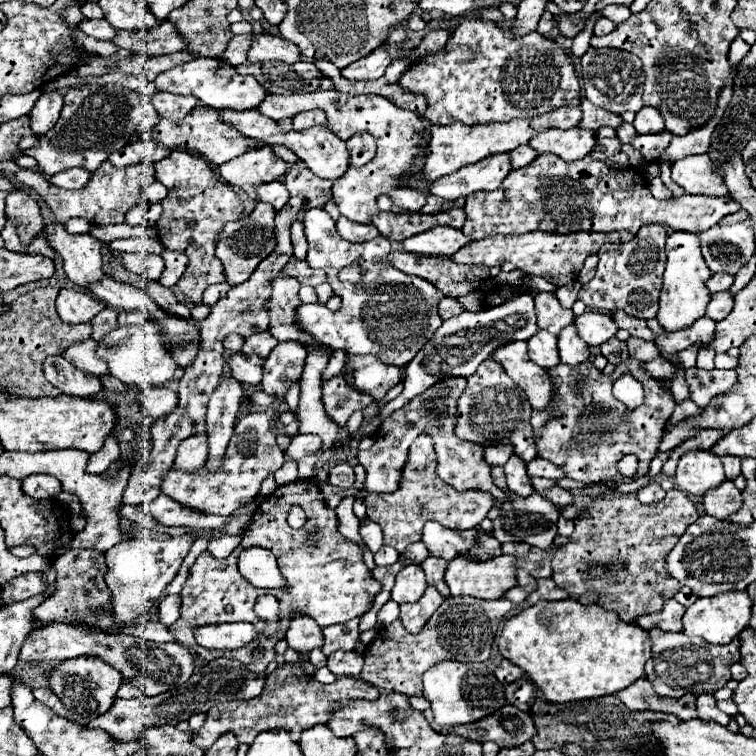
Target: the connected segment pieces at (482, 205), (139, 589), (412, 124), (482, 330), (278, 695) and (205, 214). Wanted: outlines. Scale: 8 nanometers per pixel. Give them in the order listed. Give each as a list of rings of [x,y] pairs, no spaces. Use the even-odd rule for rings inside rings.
[[[539,155],[531,165],[513,169],[509,177],[495,191],[481,191],[467,197],[463,233],[473,239],[491,235],[513,235],[529,231],[629,231],[637,233],[643,225],[659,223],[673,231],[699,233],[717,225],[725,215],[741,209],[731,197],[703,197],[681,195],[677,199],[659,201],[651,195],[647,177],[633,167],[615,169],[605,161],[585,157],[581,161],[565,163],[557,155]]]
[[[193,535],[169,537],[169,539],[139,537],[131,541],[121,541],[105,553],[107,567],[109,567],[105,581],[113,591],[113,609],[115,609],[115,621],[119,627],[135,623],[139,615],[147,613],[153,607],[153,603],[161,597],[163,589],[173,581],[193,541],[195,541]]]
[[[317,91],[317,93],[287,93],[287,95],[269,95],[263,103],[259,113],[279,121],[285,117],[295,117],[303,111],[311,109],[323,109],[327,115],[327,121],[331,125],[331,133],[335,133],[339,139],[347,141],[357,133],[371,133],[377,141],[377,153],[375,157],[363,165],[361,169],[349,169],[335,185],[333,185],[333,201],[337,203],[341,215],[345,215],[351,221],[369,223],[371,215],[377,213],[377,197],[381,193],[387,193],[393,203],[403,205],[409,211],[419,211],[425,205],[425,193],[417,191],[415,187],[405,185],[407,179],[413,177],[411,163],[413,157],[419,153],[423,143],[423,123],[421,117],[413,111],[397,109],[391,101],[385,101],[377,95],[361,95],[353,97],[349,93],[341,91]]]
[[[523,293],[523,297],[507,301],[505,305],[499,305],[499,307],[481,309],[477,313],[465,311],[457,317],[451,317],[449,321],[443,321],[443,325],[437,329],[437,333],[423,345],[423,349],[407,365],[407,369],[405,369],[407,377],[403,381],[405,389],[397,399],[393,399],[389,405],[385,405],[381,419],[385,419],[391,411],[399,409],[401,405],[411,401],[413,397],[427,391],[439,379],[469,377],[475,373],[475,369],[485,359],[489,359],[489,355],[495,349],[507,345],[509,341],[529,341],[535,333],[537,333],[535,303],[533,303],[533,297],[529,293]],[[459,331],[463,331],[463,333],[459,333]],[[455,339],[457,339],[457,343],[455,343]]]
[[[299,653],[297,663],[281,663],[273,673],[267,675],[265,689],[259,697],[253,701],[231,701],[231,703],[221,703],[213,711],[207,713],[207,719],[199,731],[193,733],[193,743],[201,749],[209,749],[213,741],[217,741],[221,735],[227,731],[235,733],[239,743],[251,745],[253,739],[261,731],[271,731],[271,729],[285,729],[295,743],[299,743],[301,733],[305,729],[311,729],[317,723],[327,723],[331,719],[331,713],[335,709],[341,709],[349,705],[351,701],[365,699],[365,701],[375,701],[381,693],[373,689],[369,683],[357,679],[357,677],[339,677],[333,685],[323,685],[317,679],[309,679],[307,673],[301,667],[301,661],[307,661],[307,653]]]
[[[173,151],[163,161],[155,163],[155,179],[163,183],[169,193],[161,201],[163,215],[157,221],[157,233],[165,249],[181,251],[189,257],[187,271],[179,279],[177,287],[189,297],[193,305],[201,305],[203,291],[213,283],[223,283],[225,273],[221,261],[215,257],[215,239],[225,223],[237,221],[241,217],[243,205],[233,187],[211,169],[211,165],[187,151]]]

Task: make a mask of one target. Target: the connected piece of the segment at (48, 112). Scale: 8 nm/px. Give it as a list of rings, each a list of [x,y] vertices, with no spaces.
[[[45,91],[31,111],[31,129],[37,137],[45,135],[59,119],[63,109],[63,95],[61,91]]]

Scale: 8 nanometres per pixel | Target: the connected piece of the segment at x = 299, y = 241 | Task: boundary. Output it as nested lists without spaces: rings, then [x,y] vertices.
[[[295,221],[291,225],[291,241],[293,241],[293,249],[295,249],[293,255],[297,259],[305,259],[305,255],[307,255],[307,239],[305,239],[303,223],[301,221]]]

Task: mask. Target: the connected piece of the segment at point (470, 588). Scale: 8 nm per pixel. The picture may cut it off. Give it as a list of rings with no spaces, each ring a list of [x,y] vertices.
[[[499,555],[491,561],[465,561],[455,557],[449,561],[445,583],[451,595],[469,595],[477,599],[499,599],[517,585],[515,557]]]

